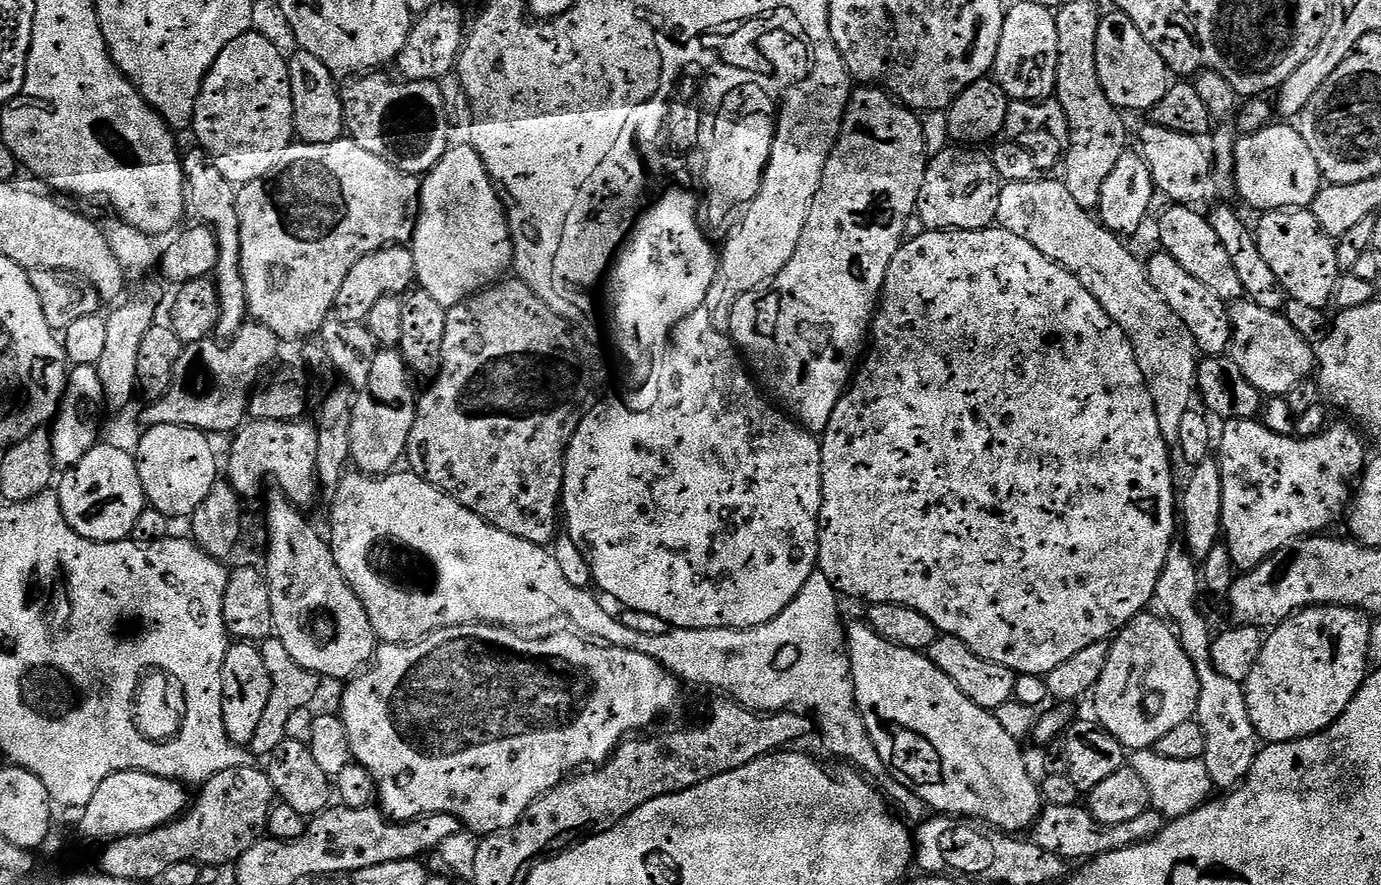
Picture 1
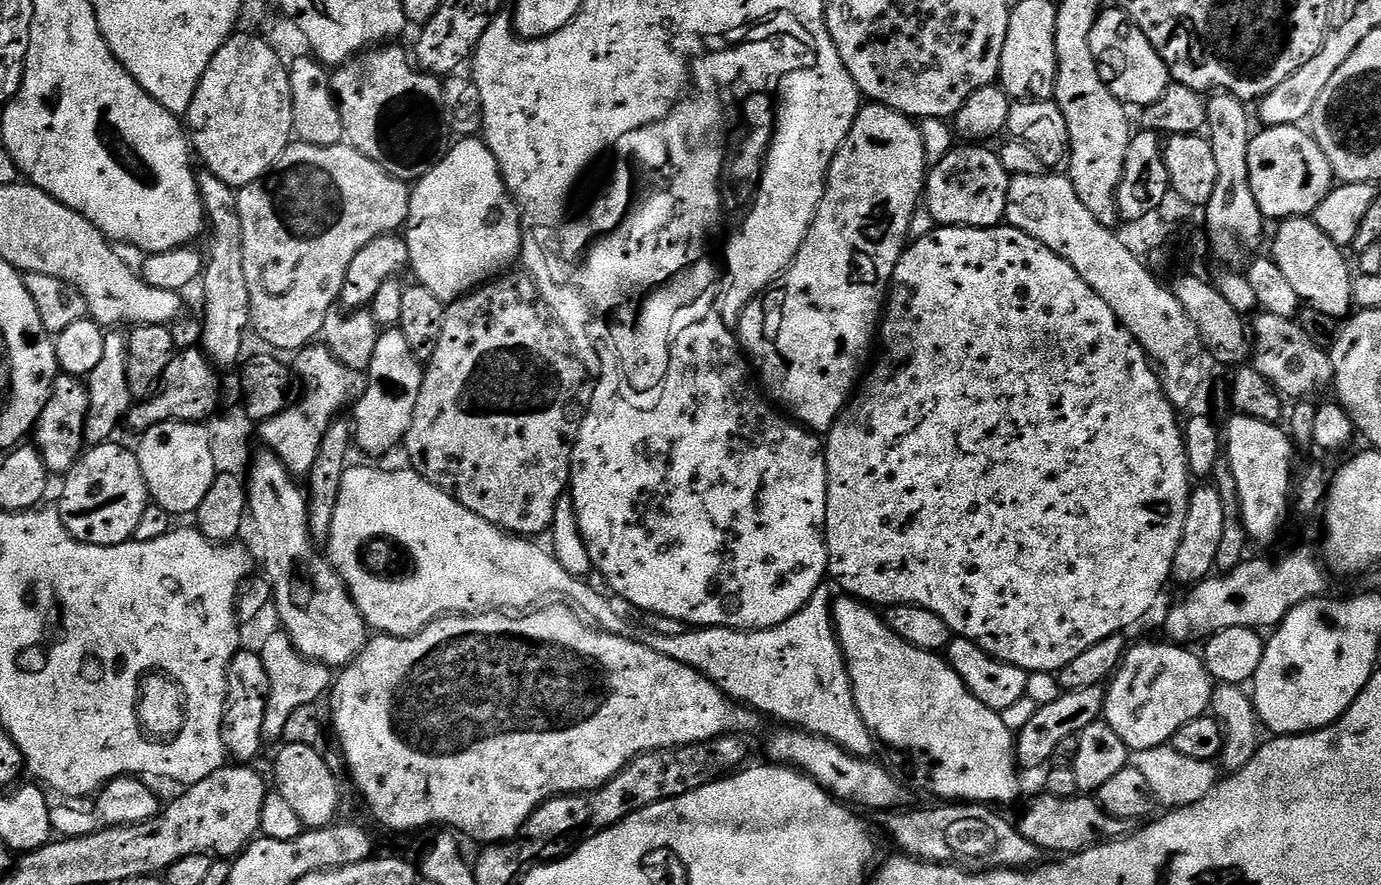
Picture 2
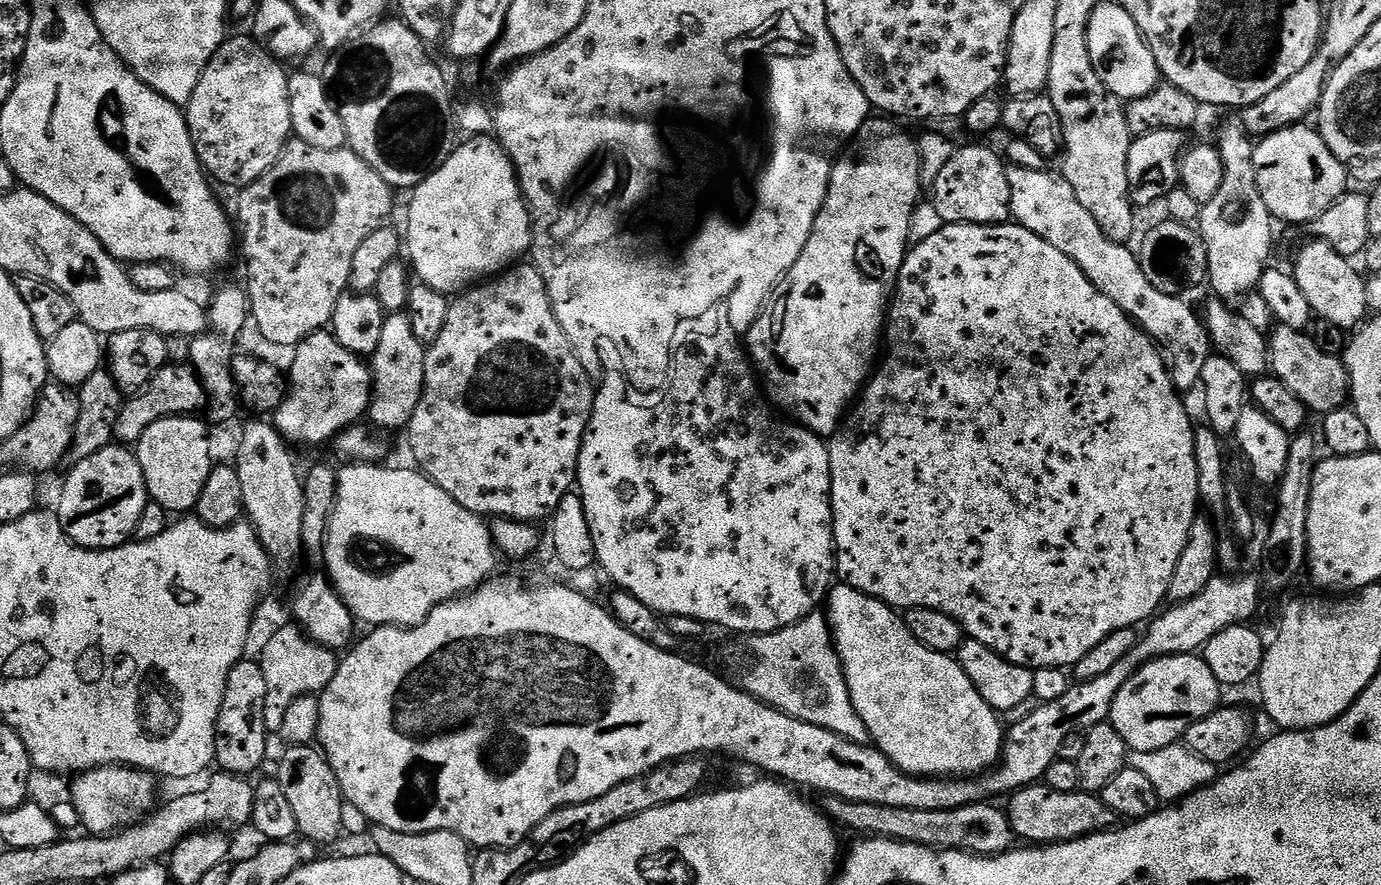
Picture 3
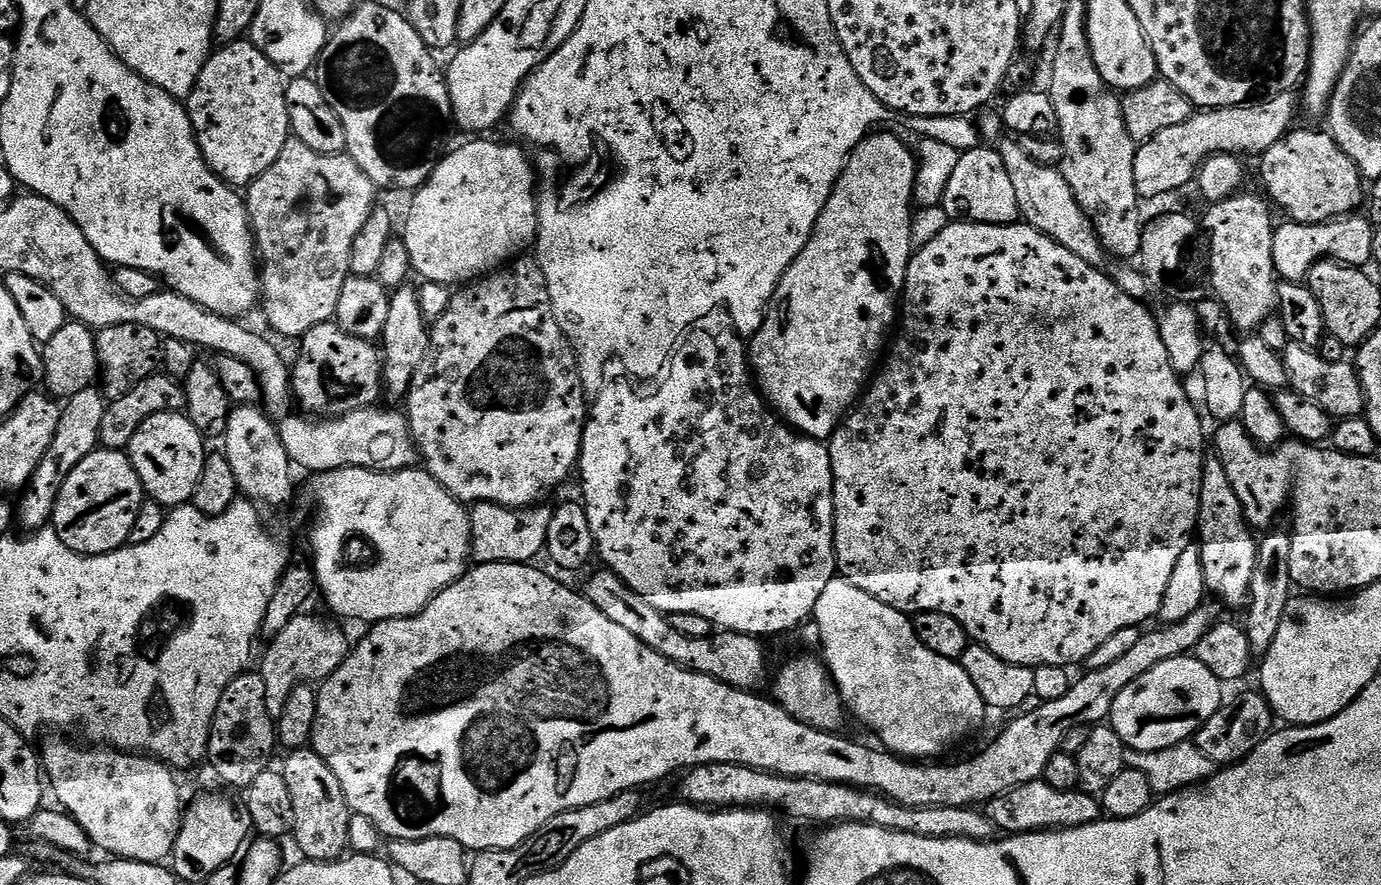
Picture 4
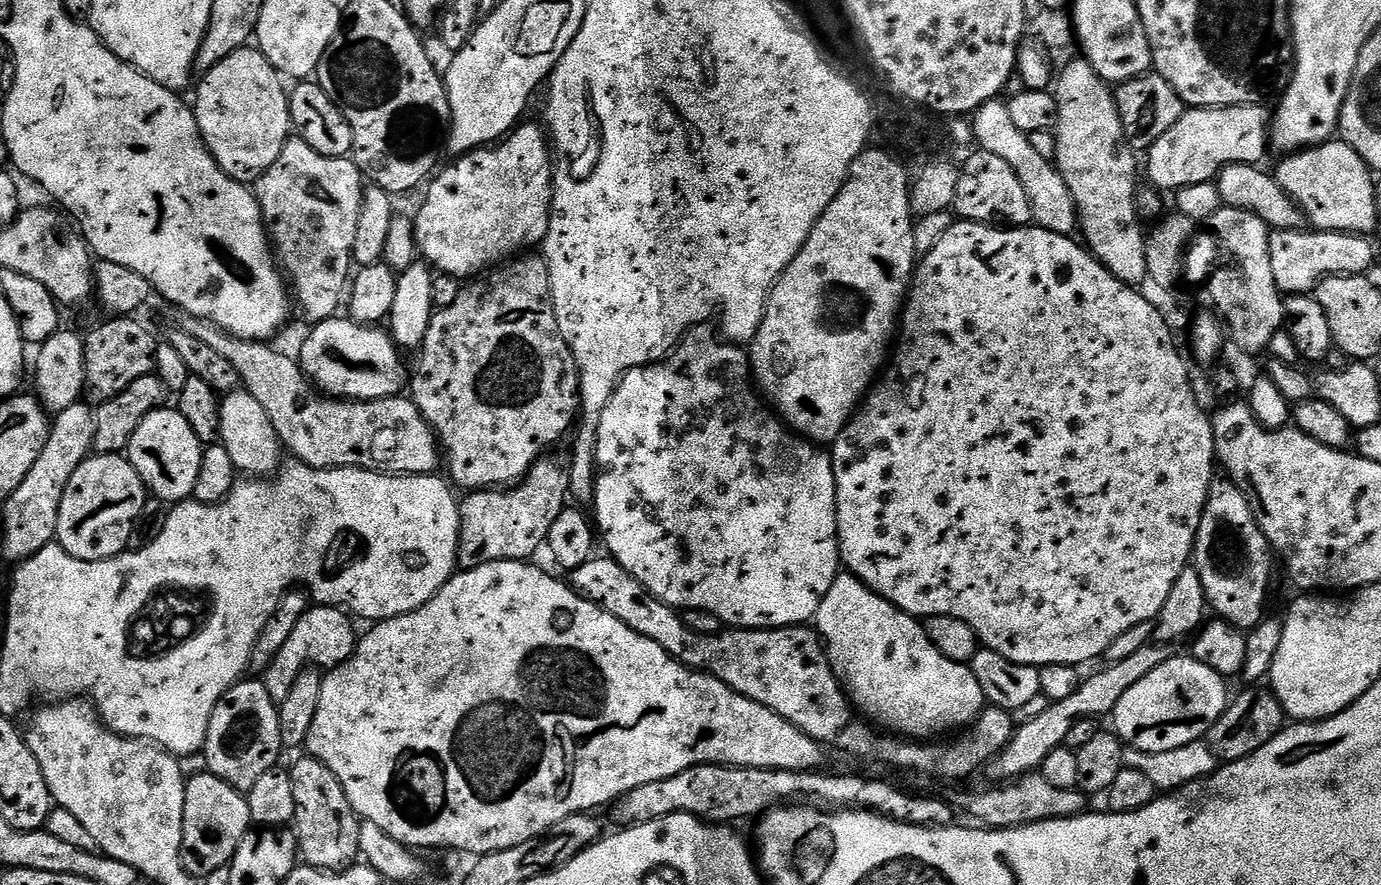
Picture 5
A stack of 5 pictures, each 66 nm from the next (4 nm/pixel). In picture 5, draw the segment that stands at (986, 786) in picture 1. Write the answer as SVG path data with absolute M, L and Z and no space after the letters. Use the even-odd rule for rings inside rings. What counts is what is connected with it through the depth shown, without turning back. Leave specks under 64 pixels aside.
M837 575L826 598L822 598L814 624L826 645L832 669L848 693L849 700L869 721L875 722L881 729L889 728L892 731L889 733L916 742L928 742L943 737L940 736L943 732L955 733L967 729L986 707L984 691L982 686L978 686L978 678L974 678L971 667L946 658L946 654L930 642L923 623L917 617L894 607L854 575Z

